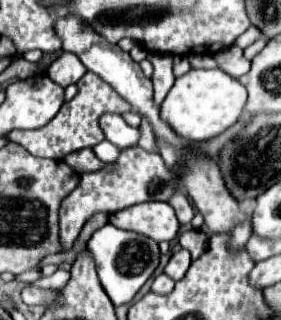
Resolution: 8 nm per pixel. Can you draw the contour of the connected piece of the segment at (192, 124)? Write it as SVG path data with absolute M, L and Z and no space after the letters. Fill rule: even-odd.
M191 69L183 77L175 79L169 95L161 103L161 117L171 123L173 131L181 137L203 143L233 127L245 113L247 89L221 69Z

